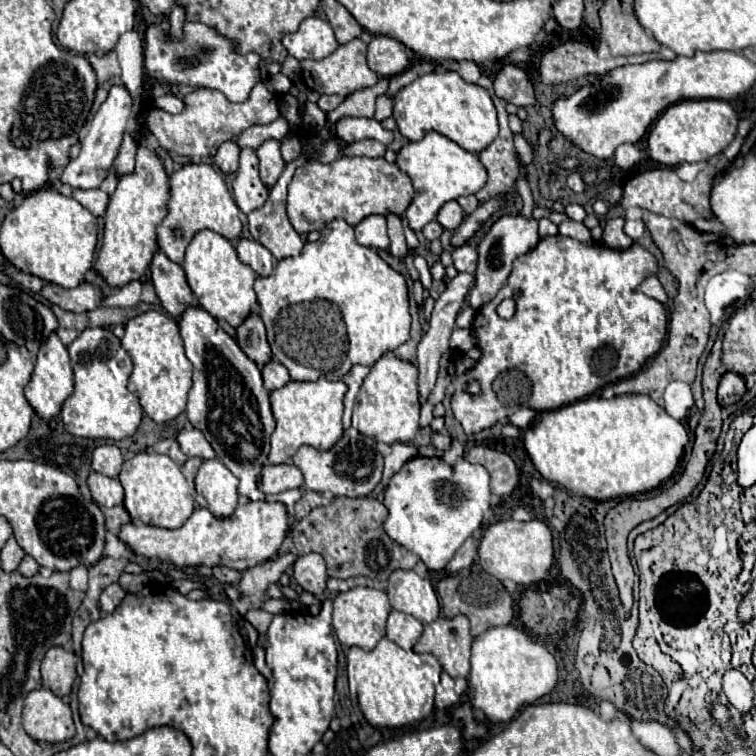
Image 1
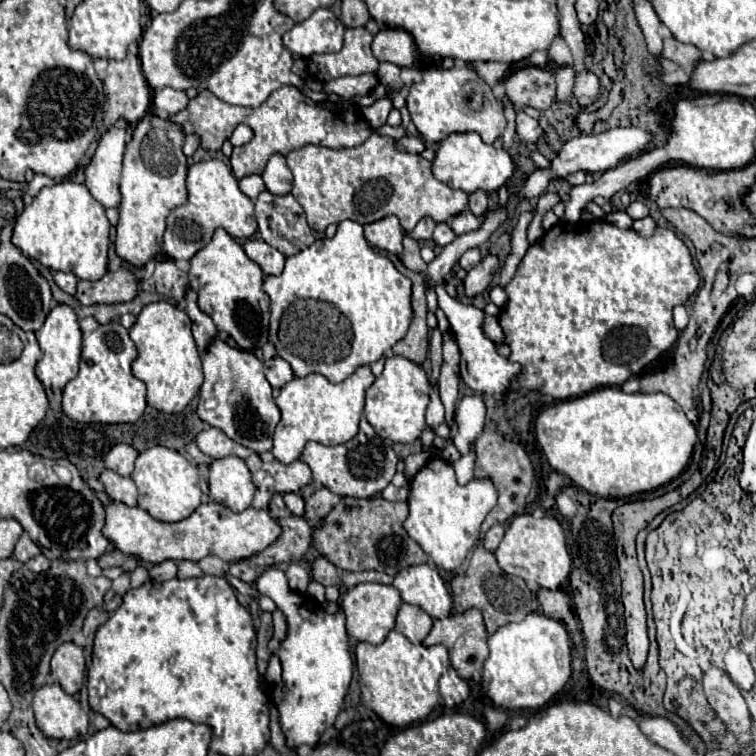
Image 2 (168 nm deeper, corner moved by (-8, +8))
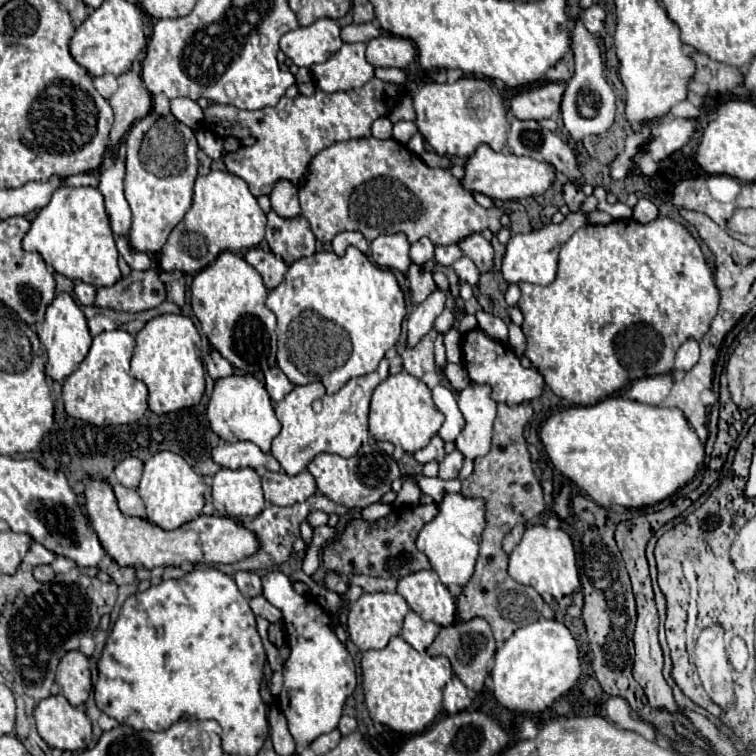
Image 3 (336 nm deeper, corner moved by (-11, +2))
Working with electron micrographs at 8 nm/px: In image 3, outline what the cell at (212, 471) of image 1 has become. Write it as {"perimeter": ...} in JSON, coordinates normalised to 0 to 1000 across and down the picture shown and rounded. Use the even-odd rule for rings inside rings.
{"perimeter":[[[294,619],[280,635],[283,672],[299,683],[325,685],[349,675],[344,630],[333,619]]]}

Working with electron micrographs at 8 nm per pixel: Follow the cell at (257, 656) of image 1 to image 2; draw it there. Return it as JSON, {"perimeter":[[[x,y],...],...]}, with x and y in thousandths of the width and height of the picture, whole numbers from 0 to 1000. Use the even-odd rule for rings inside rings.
{"perimeter":[[[358,868],[356,884],[353,884],[353,892],[351,892],[351,899],[358,902],[358,905],[372,902],[372,878],[369,878],[369,870],[366,868]]]}

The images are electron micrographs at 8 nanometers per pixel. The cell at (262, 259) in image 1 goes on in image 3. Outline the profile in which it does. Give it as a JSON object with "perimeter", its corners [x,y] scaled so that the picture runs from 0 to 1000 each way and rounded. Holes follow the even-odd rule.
{"perimeter":[[[344,328],[328,331],[325,347],[341,357],[352,381],[357,381],[357,384],[365,381],[376,370],[376,362],[381,357],[381,352],[376,349],[373,341],[365,341],[360,333],[352,333],[352,331],[344,331]]]}

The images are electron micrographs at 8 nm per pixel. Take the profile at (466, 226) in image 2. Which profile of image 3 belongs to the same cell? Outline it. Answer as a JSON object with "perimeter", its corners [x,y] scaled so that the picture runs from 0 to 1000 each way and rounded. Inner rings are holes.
{"perimeter":[[[622,310],[619,315],[608,317],[606,325],[611,328],[611,333],[627,344],[627,349],[635,354],[635,360],[643,360],[651,354],[651,341],[653,341],[653,331],[648,325],[648,320],[638,312],[638,310]]]}

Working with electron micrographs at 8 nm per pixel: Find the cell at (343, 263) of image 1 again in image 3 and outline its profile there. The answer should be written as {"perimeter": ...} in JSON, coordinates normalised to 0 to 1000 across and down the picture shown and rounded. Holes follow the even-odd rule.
{"perimeter":[[[460,325],[455,339],[418,333],[410,344],[399,341],[381,352],[376,373],[354,386],[352,405],[368,423],[368,484],[389,508],[426,505],[434,521],[447,519],[463,500],[489,495],[500,487],[508,468],[524,458],[532,423],[537,418],[534,389],[519,357],[492,349],[474,328]]]}

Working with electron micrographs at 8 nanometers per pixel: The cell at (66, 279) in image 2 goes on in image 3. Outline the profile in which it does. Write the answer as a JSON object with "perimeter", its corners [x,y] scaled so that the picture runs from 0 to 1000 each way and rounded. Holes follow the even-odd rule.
{"perimeter":[[[101,370],[101,373],[98,373],[98,389],[101,389],[101,394],[114,405],[114,402],[122,402],[122,399],[124,399],[127,381],[119,378],[119,376],[114,376],[114,373]]]}

